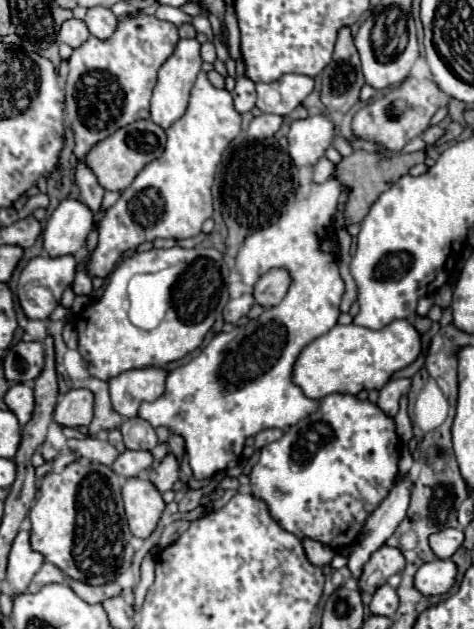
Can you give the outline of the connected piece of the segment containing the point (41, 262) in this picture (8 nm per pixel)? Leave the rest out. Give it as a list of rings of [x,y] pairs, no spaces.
[[[63,255],[63,257],[33,257],[25,269],[19,275],[19,287],[17,297],[23,313],[29,319],[49,319],[51,311],[59,305],[57,297],[63,295],[63,291],[73,283],[77,271],[77,257],[75,255]]]

